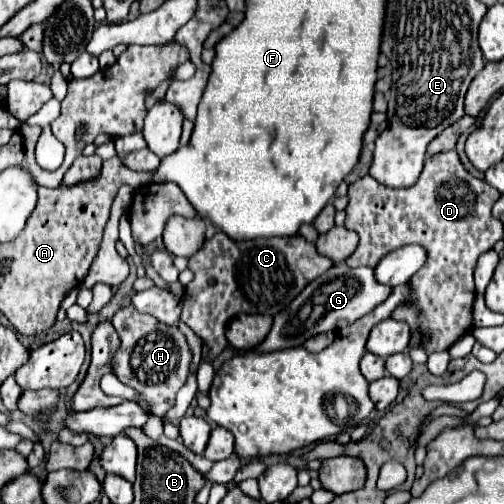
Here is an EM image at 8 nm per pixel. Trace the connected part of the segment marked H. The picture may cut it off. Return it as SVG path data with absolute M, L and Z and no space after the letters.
M132 306L120 308L114 314L112 324L120 336L120 346L112 354L112 366L116 378L122 384L132 386L144 398L140 404L144 412L162 418L166 410L172 408L176 392L186 382L188 368L192 362L192 354L184 334L176 326L166 326L154 316L140 314Z

